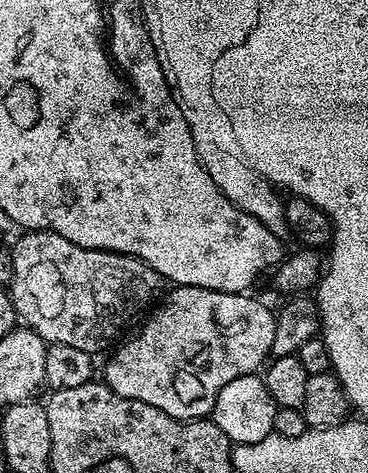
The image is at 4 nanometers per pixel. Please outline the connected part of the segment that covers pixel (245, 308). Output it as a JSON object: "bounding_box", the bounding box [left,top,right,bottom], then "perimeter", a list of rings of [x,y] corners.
{"bounding_box":[105,284,276,420],"perimeter":[[[184,284],[170,290],[172,292],[164,298],[163,305],[144,322],[143,329],[112,354],[105,383],[117,394],[145,402],[178,420],[207,418],[211,415],[217,394],[221,394],[233,378],[264,367],[271,356],[276,313],[270,312],[261,301],[254,300],[251,294],[218,292]]]}

